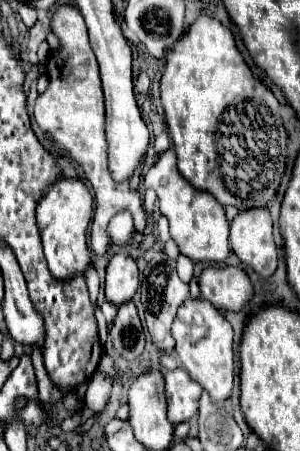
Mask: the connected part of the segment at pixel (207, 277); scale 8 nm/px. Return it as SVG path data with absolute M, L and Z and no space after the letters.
M207 267L199 275L201 297L217 309L239 311L253 295L251 281L241 267Z

